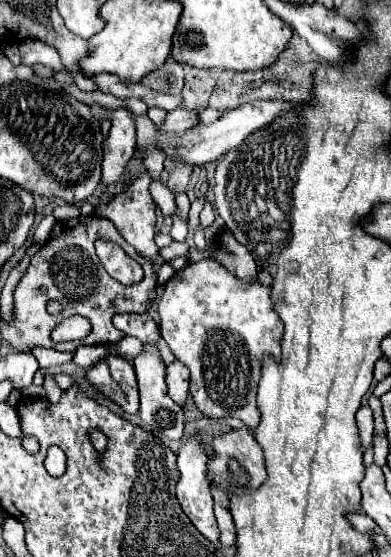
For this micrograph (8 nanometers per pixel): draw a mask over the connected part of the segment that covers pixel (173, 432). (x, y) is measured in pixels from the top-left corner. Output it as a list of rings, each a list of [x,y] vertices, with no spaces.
[[[147,345],[147,349],[135,357],[135,373],[139,379],[139,395],[141,395],[141,409],[139,417],[149,433],[159,439],[179,441],[183,437],[183,409],[169,397],[165,385],[165,365],[161,361],[161,353],[155,345]]]

